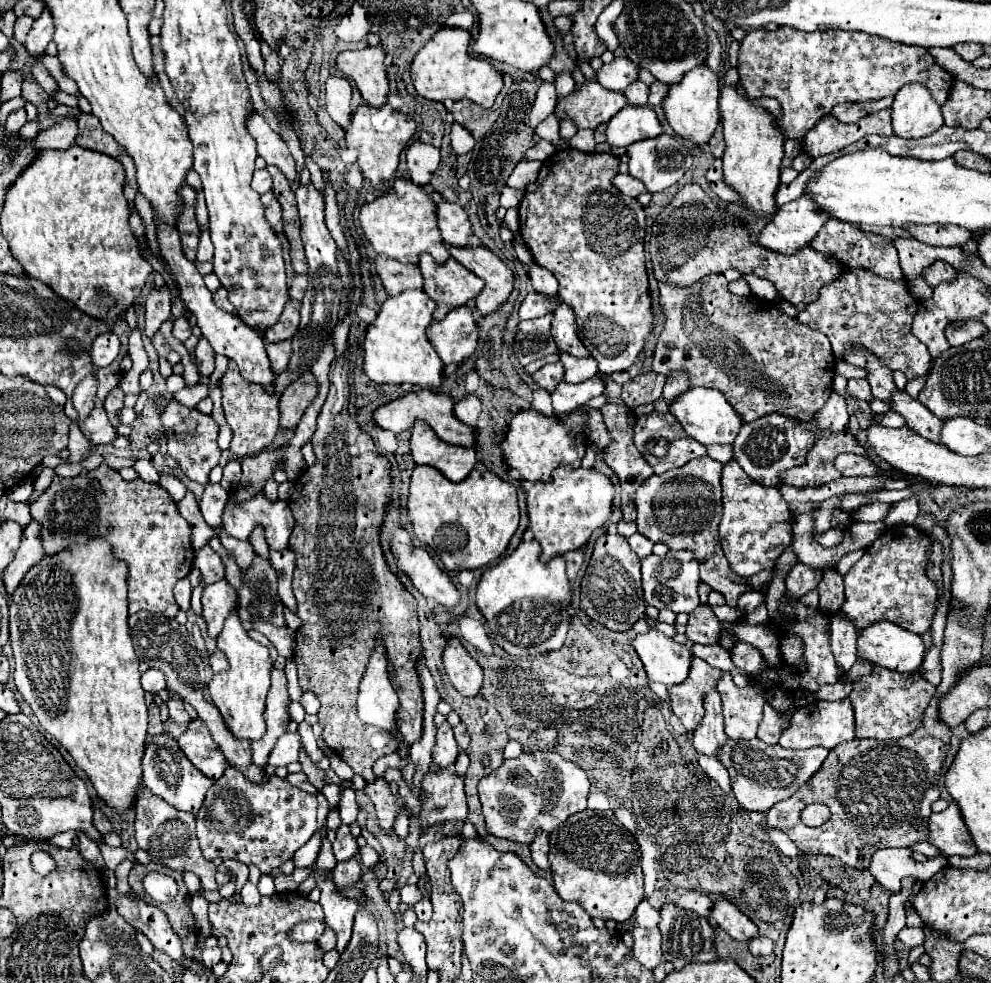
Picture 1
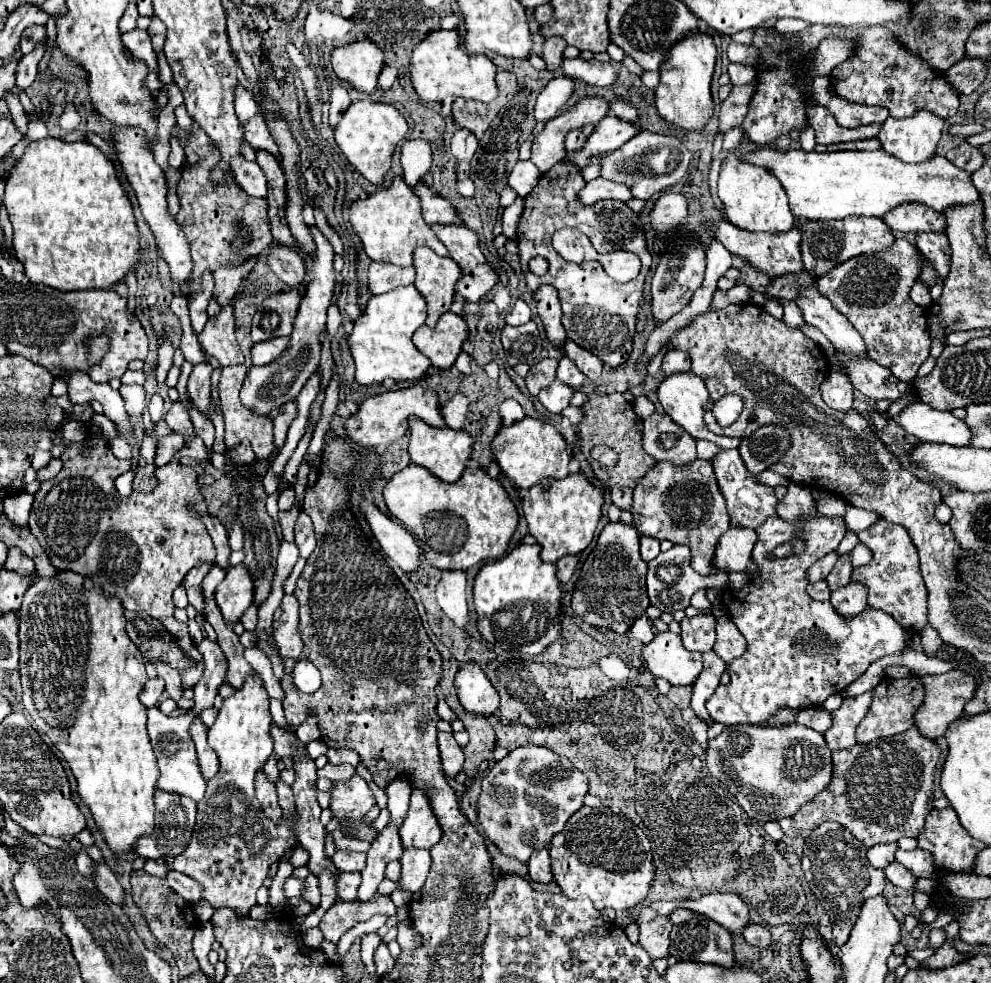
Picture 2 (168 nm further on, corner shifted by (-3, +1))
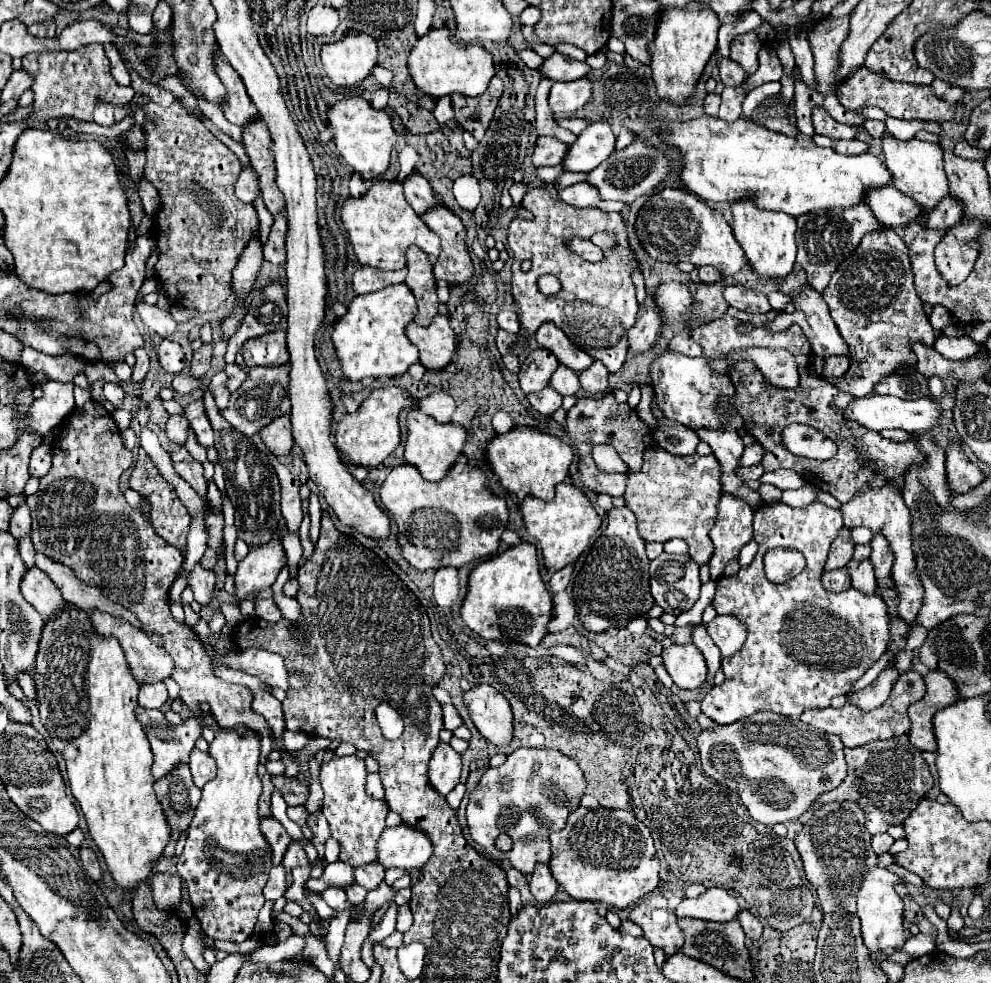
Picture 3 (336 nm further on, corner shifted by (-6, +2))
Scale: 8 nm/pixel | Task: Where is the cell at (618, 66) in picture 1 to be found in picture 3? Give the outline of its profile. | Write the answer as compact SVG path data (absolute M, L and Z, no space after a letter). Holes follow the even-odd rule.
M554 53L548 59L544 59L540 71L544 73L544 77L548 77L552 81L576 81L580 77L586 77L592 71L592 67L584 61L576 61L568 55Z

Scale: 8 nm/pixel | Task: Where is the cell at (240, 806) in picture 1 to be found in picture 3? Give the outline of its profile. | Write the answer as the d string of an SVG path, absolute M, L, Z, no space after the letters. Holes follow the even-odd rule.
M220 729L208 751L218 763L218 775L202 789L202 799L176 867L188 885L192 907L204 933L210 939L242 943L254 933L258 911L266 901L262 889L272 869L270 843L260 831L258 815L258 795L262 793L256 773L260 765L260 737L252 729L244 733Z

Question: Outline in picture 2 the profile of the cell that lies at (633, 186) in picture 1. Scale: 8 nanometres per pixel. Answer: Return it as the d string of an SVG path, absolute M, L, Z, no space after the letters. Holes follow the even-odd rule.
M595 178L595 180L585 184L585 188L577 194L577 198L583 206L595 206L597 202L603 202L603 200L623 200L623 202L627 202L631 198L631 190L627 190L627 186L619 186L615 182Z

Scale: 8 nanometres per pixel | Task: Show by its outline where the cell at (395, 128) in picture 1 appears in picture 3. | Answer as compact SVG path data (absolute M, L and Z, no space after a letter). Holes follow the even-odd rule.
M348 97L344 101L338 101L330 113L328 113L328 123L334 125L334 143L344 157L344 161L360 173L366 181L376 179L382 175L388 165L390 165L390 153L398 141L398 133L392 125L392 117L386 111L378 111L372 107L370 101L362 97Z

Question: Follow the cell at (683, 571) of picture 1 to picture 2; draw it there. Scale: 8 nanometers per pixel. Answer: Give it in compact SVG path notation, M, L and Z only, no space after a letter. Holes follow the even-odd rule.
M673 546L667 552L661 552L657 558L649 562L649 572L647 572L647 594L651 600L651 606L657 606L661 612L677 612L685 610L689 606L691 596L699 588L715 588L721 592L729 584L729 574L709 574L701 576L691 568L691 558L687 546Z

